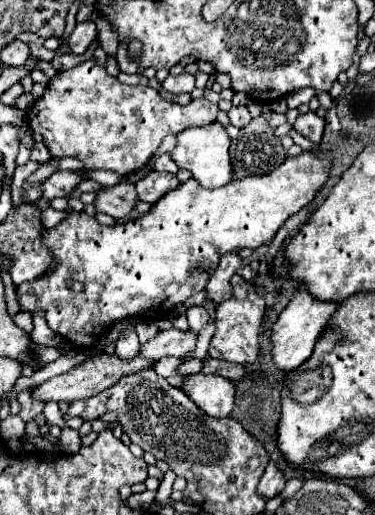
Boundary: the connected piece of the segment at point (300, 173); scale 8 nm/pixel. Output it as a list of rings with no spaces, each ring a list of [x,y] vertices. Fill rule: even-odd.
[[[301,153],[299,157],[287,157],[287,161],[269,175],[245,177],[219,189],[203,189],[195,179],[189,179],[165,193],[147,213],[127,223],[99,225],[91,215],[71,213],[57,227],[45,229],[41,239],[45,239],[45,247],[49,247],[57,265],[45,271],[45,275],[39,275],[39,279],[17,285],[19,309],[29,313],[43,311],[50,329],[77,349],[89,349],[97,343],[101,331],[121,319],[133,319],[145,311],[161,313],[183,305],[187,297],[205,289],[223,253],[237,253],[245,247],[257,249],[269,243],[291,215],[313,201],[327,179],[327,171],[329,161],[321,153]]]

